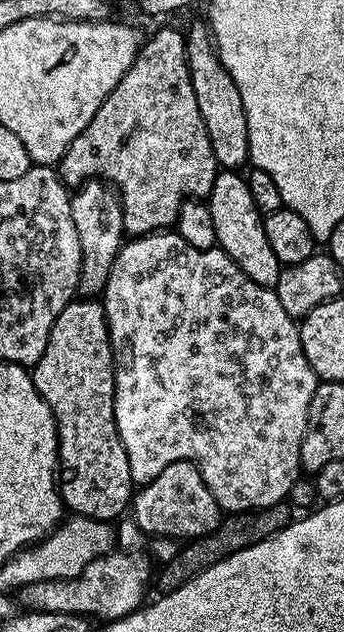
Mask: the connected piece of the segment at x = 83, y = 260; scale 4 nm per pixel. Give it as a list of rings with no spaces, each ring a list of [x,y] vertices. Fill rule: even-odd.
[[[105,181],[83,183],[71,194],[72,221],[76,225],[76,237],[80,237],[79,292],[86,297],[98,297],[106,290],[108,273],[112,273],[112,261],[124,242],[124,213],[118,192]]]

